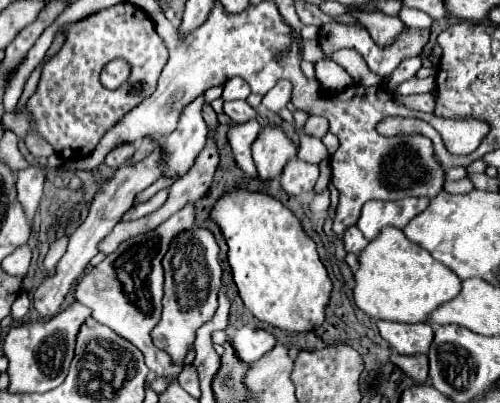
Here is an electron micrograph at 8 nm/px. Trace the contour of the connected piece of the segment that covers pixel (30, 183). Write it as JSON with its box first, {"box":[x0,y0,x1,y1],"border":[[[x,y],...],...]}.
{"box":[16,167,44,221],"border":[[[28,167],[18,173],[18,179],[16,179],[18,201],[22,203],[24,213],[30,221],[34,221],[34,215],[42,201],[42,187],[44,187],[44,171],[42,169]]]}

